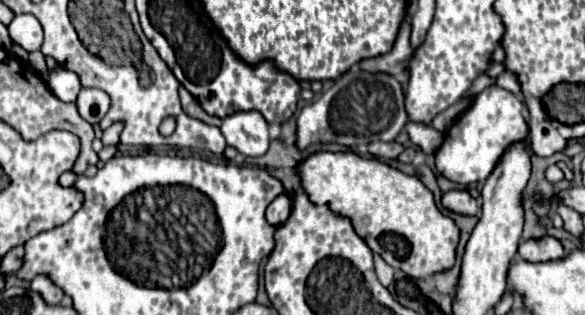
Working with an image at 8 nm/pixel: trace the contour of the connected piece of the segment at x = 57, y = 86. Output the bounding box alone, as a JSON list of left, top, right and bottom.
[48,66,82,102]

